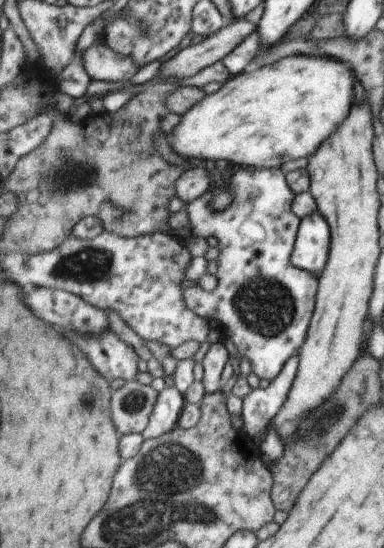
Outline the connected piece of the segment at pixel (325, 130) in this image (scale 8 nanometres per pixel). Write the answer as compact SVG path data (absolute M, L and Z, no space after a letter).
M297 54L282 58L277 62L247 69L232 75L215 94L208 94L197 102L167 136L172 149L184 158L203 158L203 161L227 160L239 166L257 166L268 169L281 166L283 162L307 158L317 146L343 122L351 108L351 90L355 76L351 66L341 60L327 60Z

